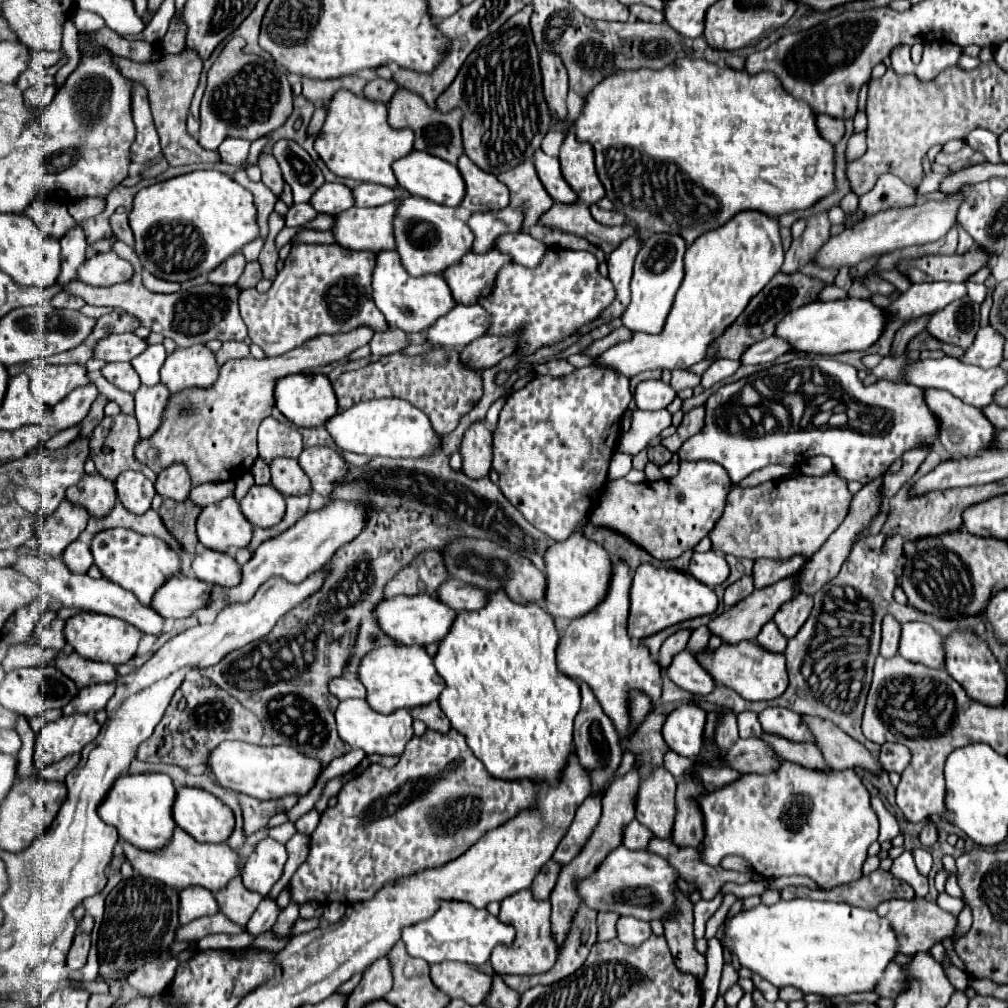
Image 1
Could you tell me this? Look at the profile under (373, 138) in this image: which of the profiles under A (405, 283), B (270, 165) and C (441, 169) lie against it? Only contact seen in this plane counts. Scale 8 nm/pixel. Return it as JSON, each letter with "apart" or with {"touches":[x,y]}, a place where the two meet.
{"A":"apart","B":"apart","C":{"touches":[393,168]}}

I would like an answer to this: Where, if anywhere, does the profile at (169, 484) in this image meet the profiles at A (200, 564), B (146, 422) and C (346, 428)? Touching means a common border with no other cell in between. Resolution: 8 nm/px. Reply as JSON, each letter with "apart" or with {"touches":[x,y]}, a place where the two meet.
{"A":"apart","B":"apart","C":"apart"}

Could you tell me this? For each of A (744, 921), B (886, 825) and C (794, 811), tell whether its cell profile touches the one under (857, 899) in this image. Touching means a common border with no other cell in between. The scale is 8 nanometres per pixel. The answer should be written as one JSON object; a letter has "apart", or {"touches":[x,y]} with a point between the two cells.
{"A":{"touches":[838,902]},"B":"apart","C":{"touches":[842,883]}}

